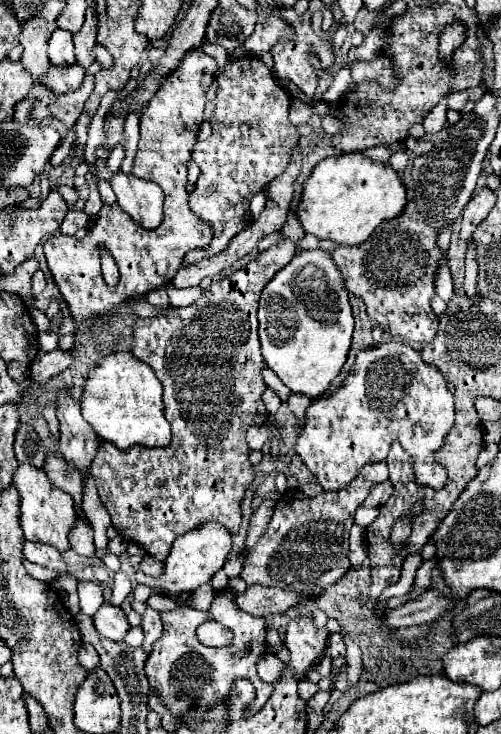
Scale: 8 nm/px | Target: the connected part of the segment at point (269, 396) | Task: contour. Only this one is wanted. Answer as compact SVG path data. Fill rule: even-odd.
M266 389L264 391L264 395L262 395L262 401L264 401L264 405L266 405L266 409L268 409L268 413L270 415L274 415L276 411L278 411L278 407L280 407L280 397L272 391L272 389Z

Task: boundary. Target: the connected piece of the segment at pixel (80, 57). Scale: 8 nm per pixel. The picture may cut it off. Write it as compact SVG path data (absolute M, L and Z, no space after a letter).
M94 7L86 10L86 21L78 33L74 33L74 53L76 63L84 69L94 63L94 43L98 30L98 16Z

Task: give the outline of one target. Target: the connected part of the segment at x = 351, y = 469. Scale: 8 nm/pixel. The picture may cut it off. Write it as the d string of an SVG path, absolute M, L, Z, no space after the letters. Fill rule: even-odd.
M388 341L360 351L342 387L306 409L306 421L298 429L294 447L320 485L326 491L336 491L346 487L366 463L382 461L392 441L400 441L416 461L416 481L440 489L448 477L432 453L442 445L452 425L454 397L438 367L424 363L408 343Z

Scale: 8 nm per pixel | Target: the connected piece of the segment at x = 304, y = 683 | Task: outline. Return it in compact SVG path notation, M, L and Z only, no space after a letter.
M302 679L302 681L298 683L298 695L300 695L302 699L310 699L316 691L318 691L318 685L312 683L312 681L308 681L308 679Z

